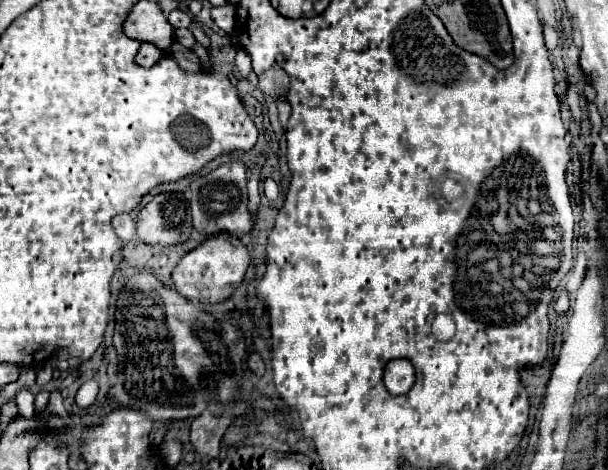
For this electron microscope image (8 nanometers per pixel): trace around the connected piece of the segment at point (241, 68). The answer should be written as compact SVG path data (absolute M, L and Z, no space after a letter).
M237 49L235 67L237 67L237 71L241 73L241 77L249 77L249 73L253 71L253 67L251 67L251 57L247 55L245 49Z

